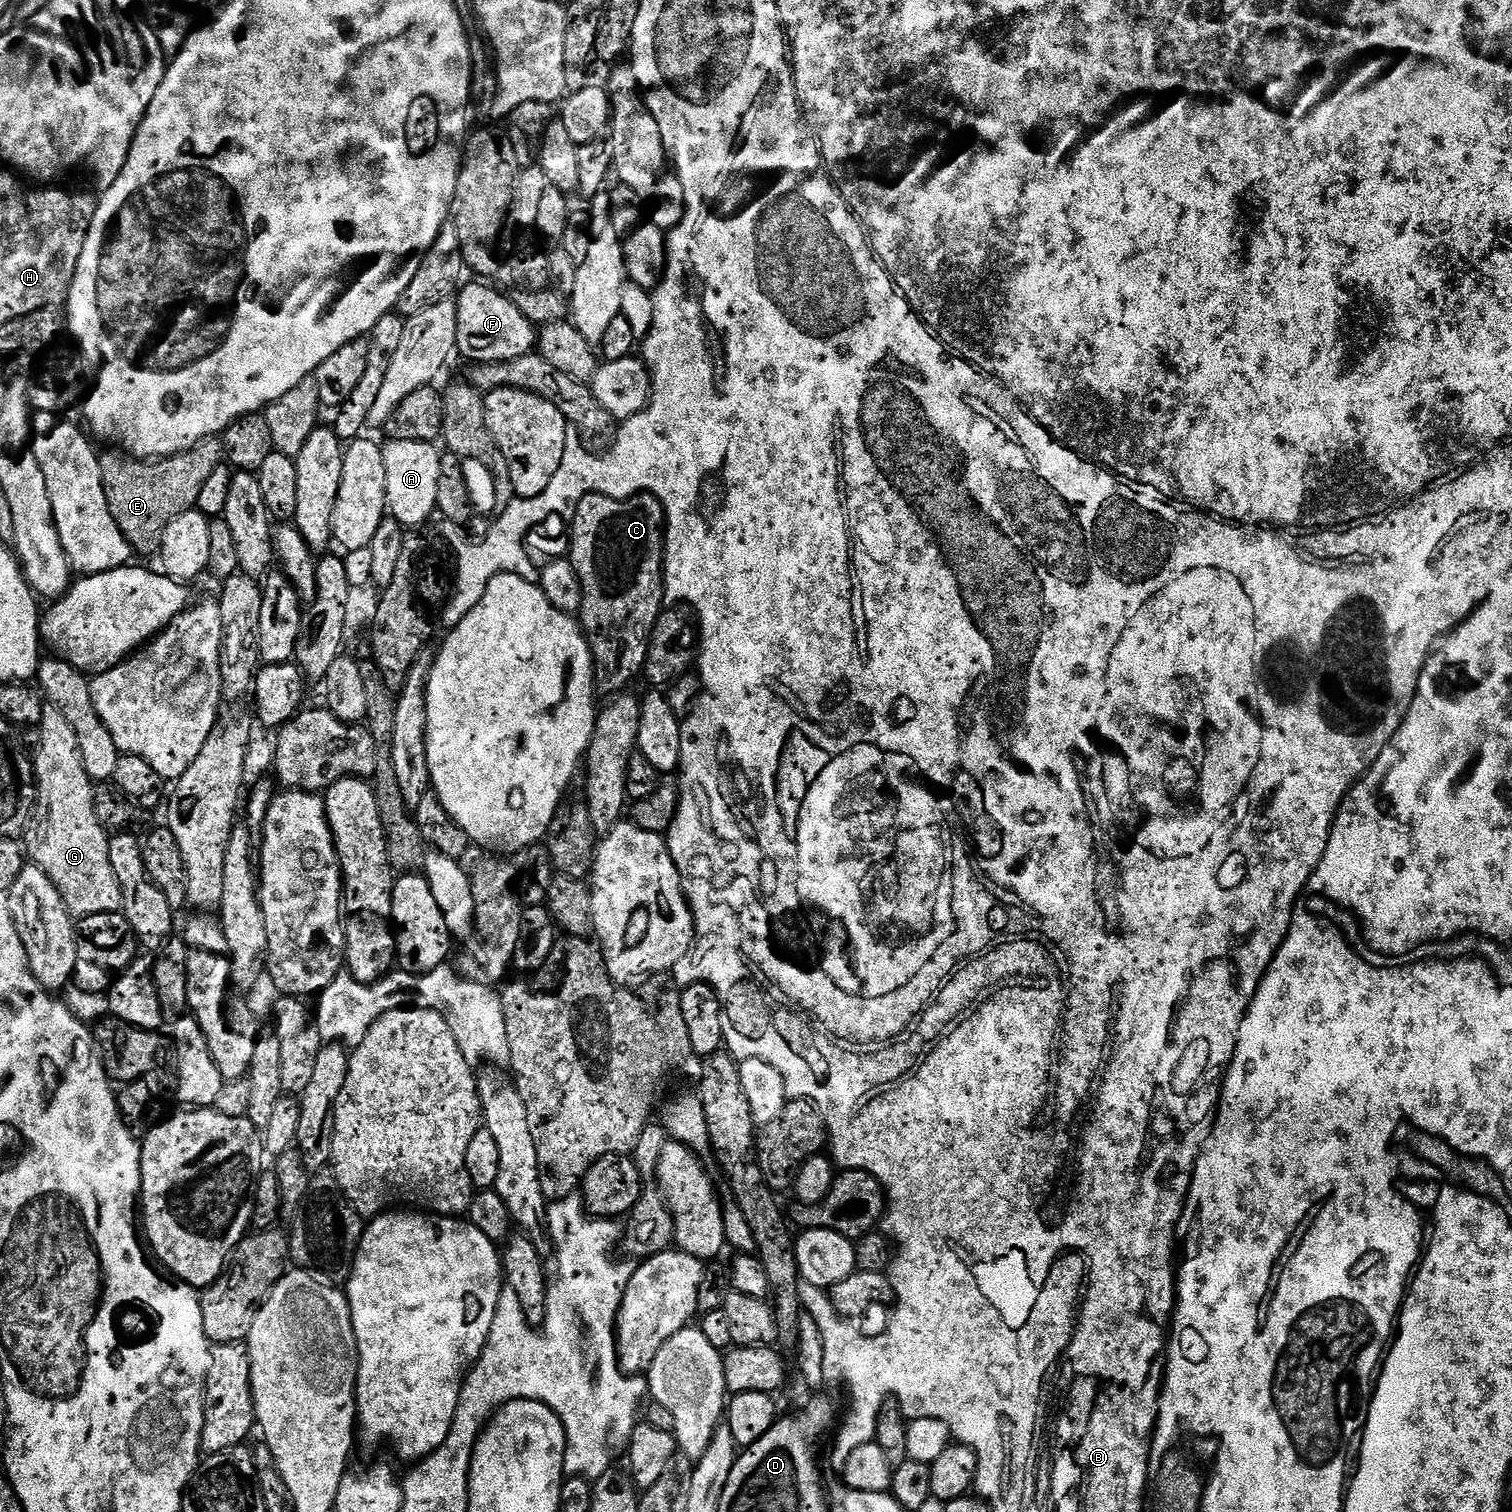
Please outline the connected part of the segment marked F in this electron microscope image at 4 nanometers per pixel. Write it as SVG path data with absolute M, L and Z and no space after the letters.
M465 283L454 297L458 314L456 352L472 364L506 362L529 355L538 344L537 325L524 317L511 295L503 296L498 289L488 285L491 283L476 283L480 284Z

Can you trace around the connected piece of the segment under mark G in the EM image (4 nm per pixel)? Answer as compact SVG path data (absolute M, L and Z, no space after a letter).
M45 703L42 710L42 722L38 726L40 741L34 752L36 769L36 804L32 807L32 816L28 827L24 829L22 843L31 863L37 864L54 882L58 894L62 894L62 902L66 910L74 918L90 914L110 914L122 909L122 890L118 886L118 878L114 875L114 866L110 866L110 839L100 819L94 814L94 782L86 774L86 766L82 766L82 754L78 750L78 738L70 727L70 722L53 704Z

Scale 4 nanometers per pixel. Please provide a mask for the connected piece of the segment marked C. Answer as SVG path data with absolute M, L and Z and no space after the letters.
M589 492L578 502L576 513L570 518L572 530L572 547L570 549L570 559L578 578L582 582L582 606L578 613L578 623L584 630L584 637L588 640L588 648L592 652L592 663L594 665L594 679L601 693L619 694L629 687L635 676L639 677L644 671L646 654L648 653L648 640L652 636L652 631L656 625L656 620L660 617L664 602L664 508L656 496L641 494L632 496L628 500L619 500L603 496L597 492Z

